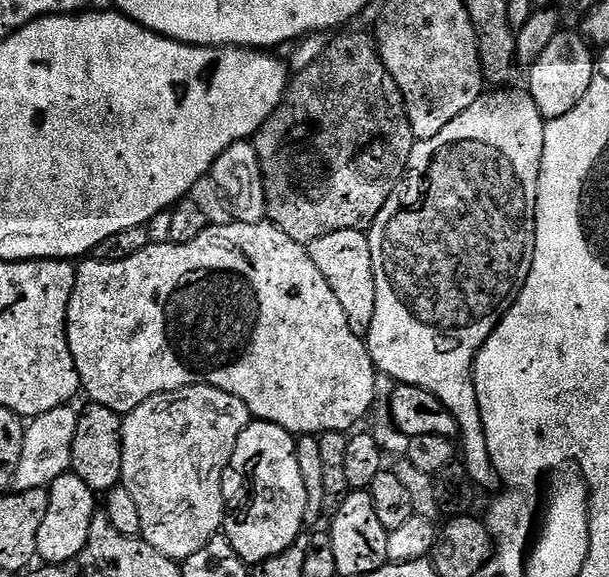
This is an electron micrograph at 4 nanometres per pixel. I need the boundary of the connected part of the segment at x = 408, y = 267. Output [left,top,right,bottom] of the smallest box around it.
[366,89,546,488]

